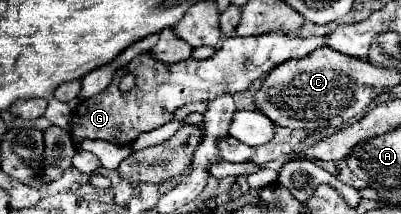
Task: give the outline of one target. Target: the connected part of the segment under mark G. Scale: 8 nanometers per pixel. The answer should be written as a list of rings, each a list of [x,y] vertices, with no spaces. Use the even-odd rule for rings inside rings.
[[[268,32],[248,38],[230,36],[222,42],[222,48],[208,60],[188,58],[178,64],[162,64],[150,54],[140,54],[126,68],[116,70],[112,84],[104,92],[82,100],[76,106],[70,118],[72,142],[76,146],[82,140],[106,140],[120,146],[132,144],[142,132],[156,130],[170,122],[176,108],[196,100],[210,100],[218,96],[218,92],[244,92],[254,80],[262,78],[274,66],[290,58],[302,58],[318,46],[324,46],[322,38],[290,38],[284,32]],[[126,70],[136,76],[136,86],[130,92],[120,92],[118,82]]]

